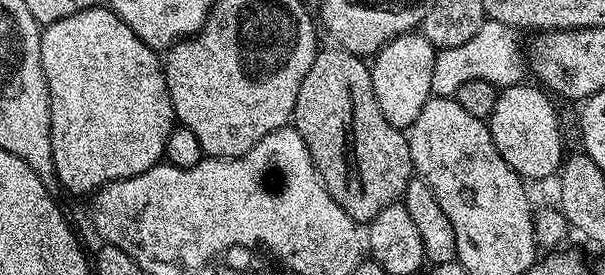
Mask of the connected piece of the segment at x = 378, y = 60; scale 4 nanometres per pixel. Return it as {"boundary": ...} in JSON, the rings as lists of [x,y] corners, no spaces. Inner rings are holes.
{"boundary":[[[410,33],[395,37],[372,56],[373,100],[379,105],[388,126],[408,129],[415,117],[423,113],[423,105],[427,105],[433,95],[431,72],[435,69],[437,52],[425,35]]]}

